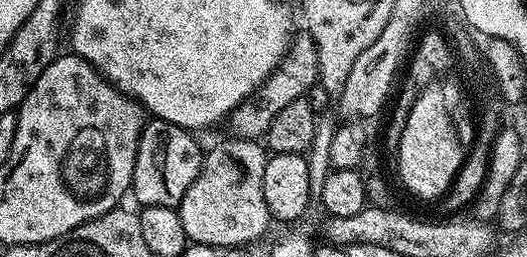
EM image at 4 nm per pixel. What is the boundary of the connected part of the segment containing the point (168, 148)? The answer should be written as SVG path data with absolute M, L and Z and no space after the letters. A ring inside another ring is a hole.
M153 118L146 121L141 129L141 139L137 145L137 155L135 156L135 168L133 169L133 185L131 187L132 197L137 197L141 201L142 207L146 206L172 206L174 208L181 205L183 196L187 188L199 176L203 161L203 146L196 142L194 135L182 126L176 126L170 122L164 122L162 118Z

